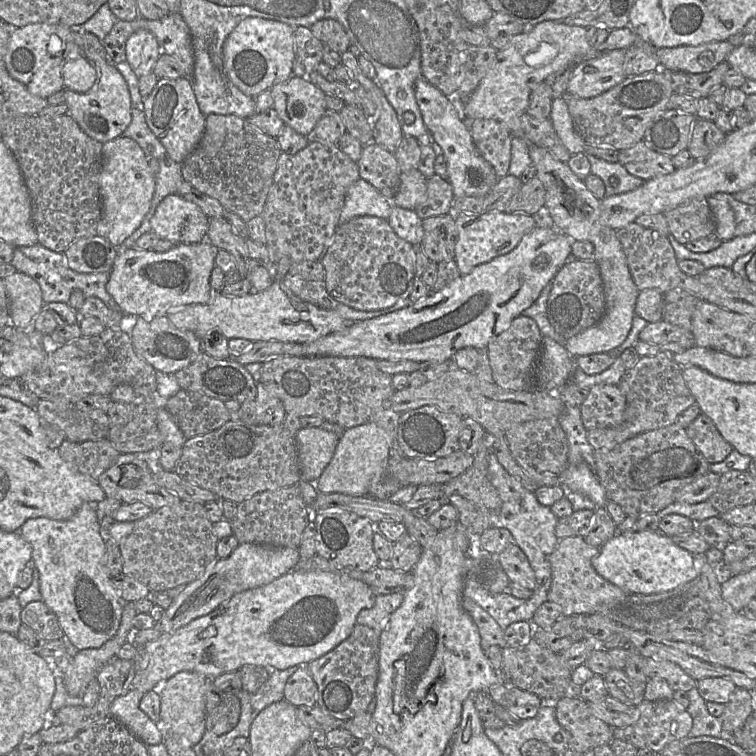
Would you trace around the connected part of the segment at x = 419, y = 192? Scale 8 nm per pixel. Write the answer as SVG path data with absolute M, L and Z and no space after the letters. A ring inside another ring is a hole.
M412 169L401 172L399 190L390 201L395 206L415 210L425 199L426 192L427 178L418 169Z

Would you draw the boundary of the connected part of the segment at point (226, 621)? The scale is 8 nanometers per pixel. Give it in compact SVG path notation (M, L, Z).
M290 571L268 585L243 591L221 604L206 616L199 617L189 624L171 632L162 633L159 638L144 645L149 657L146 669L136 672L130 689L117 697L110 705L110 715L125 725L146 745L163 742L164 730L153 722L139 707L142 697L160 686L181 671L196 672L213 679L223 673L237 671L245 665L272 666L285 670L322 657L345 641L357 624L357 616L362 609L371 609L376 594L364 582L347 575L337 575L324 571Z

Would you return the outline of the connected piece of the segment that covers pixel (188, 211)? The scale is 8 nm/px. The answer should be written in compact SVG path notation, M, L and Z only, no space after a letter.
M177 194L166 196L151 218L151 232L174 245L207 240L209 218L192 202Z

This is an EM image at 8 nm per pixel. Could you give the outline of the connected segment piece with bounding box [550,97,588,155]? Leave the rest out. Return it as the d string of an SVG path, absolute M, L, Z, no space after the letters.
M565 97L553 99L550 120L558 137L571 155L585 153L588 145L574 127Z

